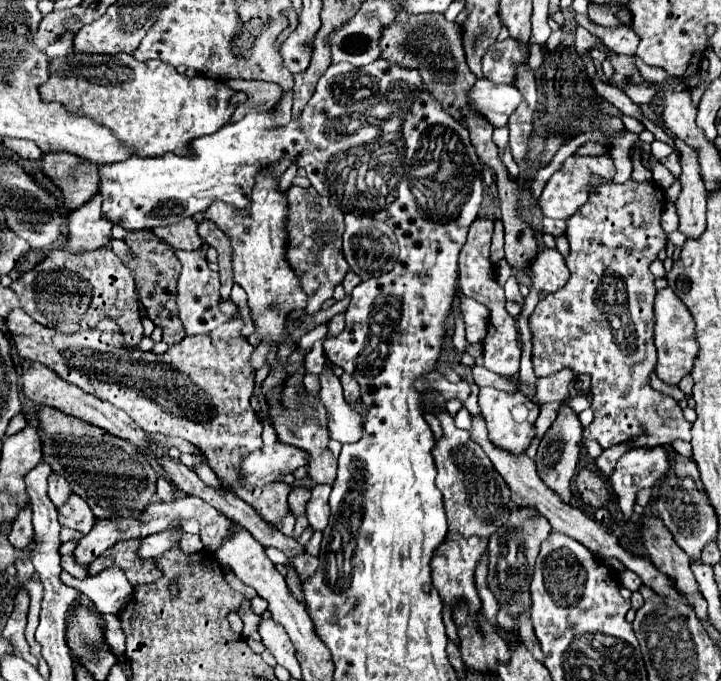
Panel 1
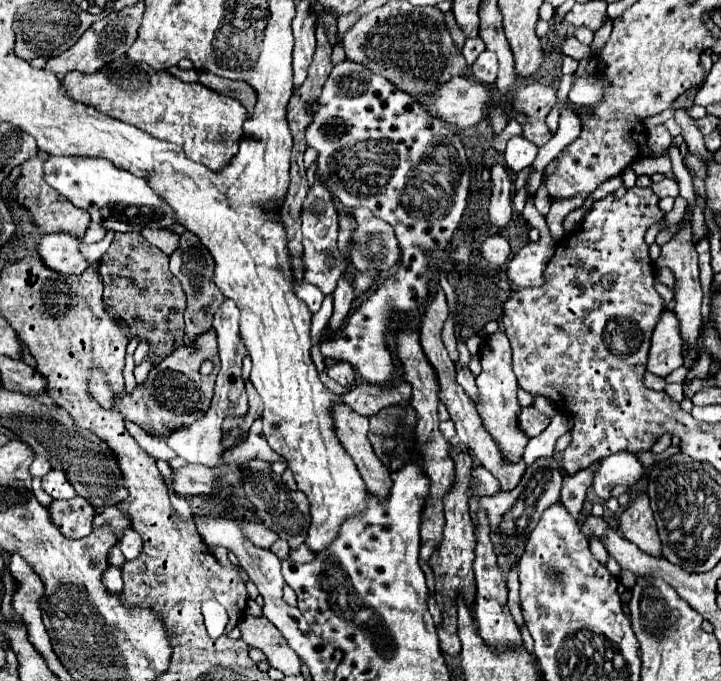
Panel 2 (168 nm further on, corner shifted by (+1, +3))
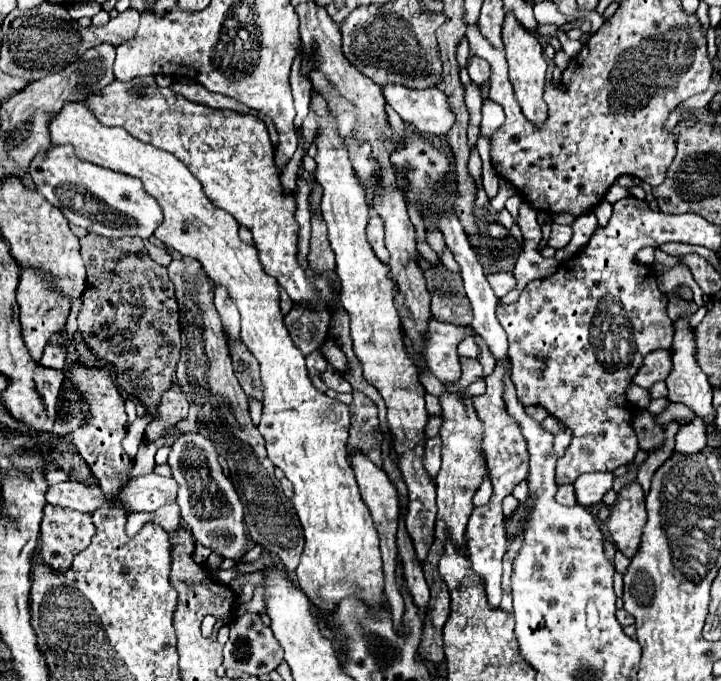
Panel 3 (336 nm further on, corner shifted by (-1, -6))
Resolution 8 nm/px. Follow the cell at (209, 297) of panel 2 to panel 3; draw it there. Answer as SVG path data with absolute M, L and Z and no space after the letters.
M168 248L168 252L172 256L168 274L176 284L182 328L182 352L176 368L176 380L182 392L190 396L188 416L178 424L178 432L194 432L214 440L216 452L222 454L228 462L230 480L244 504L244 524L248 534L262 548L276 554L288 572L294 574L304 548L302 528L292 502L284 496L280 482L274 478L274 464L266 458L264 440L252 426L248 414L248 398L244 396L232 372L232 360L228 356L222 322L214 308L214 284L208 282L208 276L198 260L186 258L172 248Z

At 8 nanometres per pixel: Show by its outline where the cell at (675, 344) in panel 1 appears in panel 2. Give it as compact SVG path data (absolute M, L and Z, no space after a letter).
M666 309L660 317L652 333L652 347L648 355L648 371L660 377L666 377L674 369L684 363L682 355L682 335L680 335L680 321L676 319L674 311Z

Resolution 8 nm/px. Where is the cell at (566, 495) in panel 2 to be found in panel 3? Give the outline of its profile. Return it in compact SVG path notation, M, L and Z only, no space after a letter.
M572 484L558 486L556 502L558 502L558 504L564 504L564 506L574 506L574 504L576 504L576 496L574 496L574 488L572 488Z

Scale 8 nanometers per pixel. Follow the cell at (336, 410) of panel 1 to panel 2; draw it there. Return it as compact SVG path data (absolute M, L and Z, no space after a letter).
M344 401L332 403L330 415L332 415L332 421L334 421L336 437L340 439L346 453L354 459L368 491L378 495L378 497L386 497L388 489L392 487L390 471L376 457L370 441L366 439L368 417L358 415Z

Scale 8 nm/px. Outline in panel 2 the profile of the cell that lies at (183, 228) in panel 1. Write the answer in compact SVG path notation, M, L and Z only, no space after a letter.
M144 229L142 235L146 237L146 241L150 241L158 249L162 249L166 255L172 255L172 251L176 251L176 247L180 245L180 235L174 233L174 231L170 231L170 229L164 229L164 231Z

